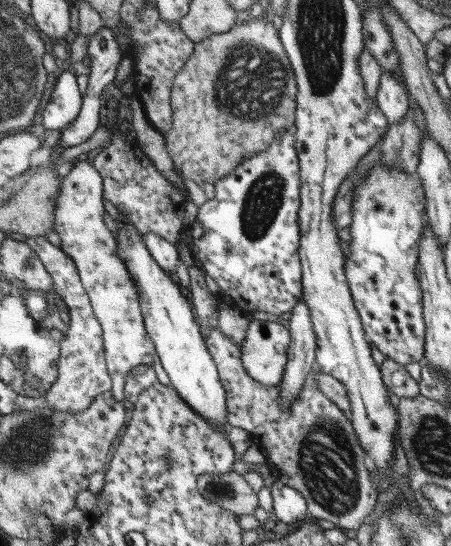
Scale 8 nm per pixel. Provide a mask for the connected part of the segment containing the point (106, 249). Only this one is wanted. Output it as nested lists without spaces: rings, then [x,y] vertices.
[[[78,160],[69,174],[63,177],[59,205],[55,211],[55,231],[60,236],[62,249],[76,262],[85,291],[92,300],[92,308],[105,334],[106,359],[113,381],[111,391],[117,399],[123,400],[126,398],[125,379],[139,365],[153,367],[165,385],[171,385],[172,382],[160,360],[156,342],[149,335],[136,280],[127,263],[121,261],[119,241],[105,223],[103,198],[104,178],[100,171],[89,164],[89,160]]]

